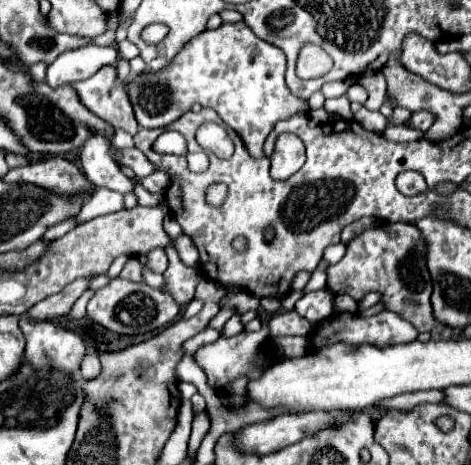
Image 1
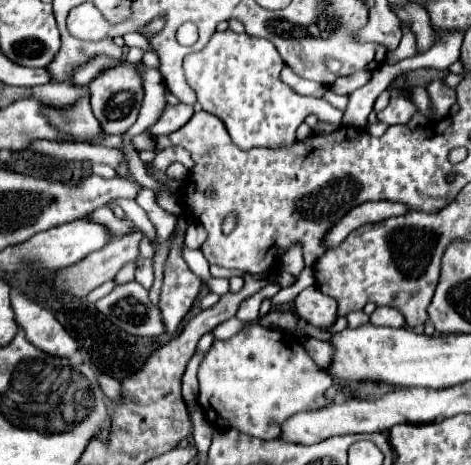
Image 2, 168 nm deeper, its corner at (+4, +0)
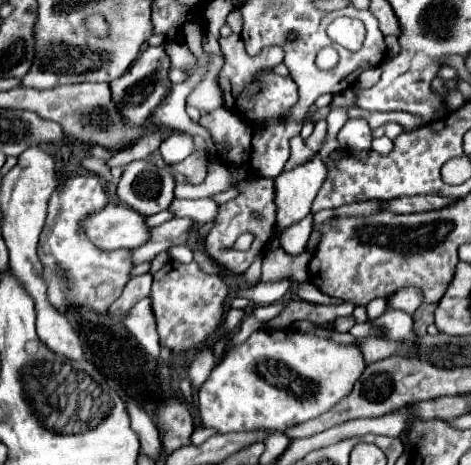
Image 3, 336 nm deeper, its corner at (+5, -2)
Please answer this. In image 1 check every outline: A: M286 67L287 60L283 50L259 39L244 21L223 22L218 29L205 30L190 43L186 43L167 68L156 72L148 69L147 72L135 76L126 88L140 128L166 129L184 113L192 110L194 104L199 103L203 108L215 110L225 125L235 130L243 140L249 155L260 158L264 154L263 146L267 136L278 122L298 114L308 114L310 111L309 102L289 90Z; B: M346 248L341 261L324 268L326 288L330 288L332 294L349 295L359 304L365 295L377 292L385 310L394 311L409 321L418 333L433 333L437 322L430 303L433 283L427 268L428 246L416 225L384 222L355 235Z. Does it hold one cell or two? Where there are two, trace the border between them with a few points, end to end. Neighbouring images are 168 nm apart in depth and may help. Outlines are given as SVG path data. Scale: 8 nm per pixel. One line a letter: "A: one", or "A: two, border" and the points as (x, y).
A: one
B: one

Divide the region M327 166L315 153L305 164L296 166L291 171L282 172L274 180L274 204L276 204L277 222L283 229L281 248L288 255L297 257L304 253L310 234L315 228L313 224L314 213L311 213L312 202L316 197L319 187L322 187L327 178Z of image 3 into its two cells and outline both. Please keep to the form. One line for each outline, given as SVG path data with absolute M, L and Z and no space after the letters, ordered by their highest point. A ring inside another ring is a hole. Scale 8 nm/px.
M315 153L305 164L282 172L274 180L277 222L283 230L311 212L319 187L327 178L327 166Z
M308 213L301 221L293 223L283 230L281 236L281 248L288 253L288 255L297 257L304 253L310 234L315 228L313 224L314 213Z

